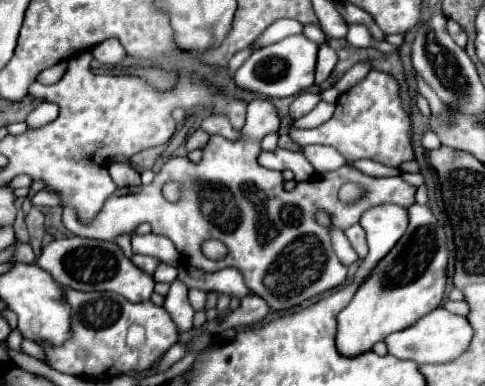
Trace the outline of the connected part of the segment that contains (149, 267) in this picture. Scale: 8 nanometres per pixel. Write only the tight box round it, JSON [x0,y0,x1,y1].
[132,254,160,274]

